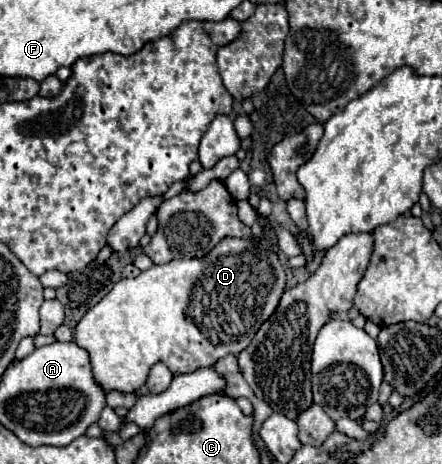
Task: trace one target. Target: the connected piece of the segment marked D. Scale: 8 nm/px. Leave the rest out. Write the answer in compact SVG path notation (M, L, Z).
M226 238L204 258L154 264L136 278L122 278L96 306L86 312L86 316L82 316L74 328L74 342L88 352L92 374L106 394L112 390L130 394L144 386L148 372L156 362L166 364L174 376L180 376L198 368L208 368L228 354L242 352L258 328L276 310L284 286L284 264L266 246L266 242L256 242L254 238Z

